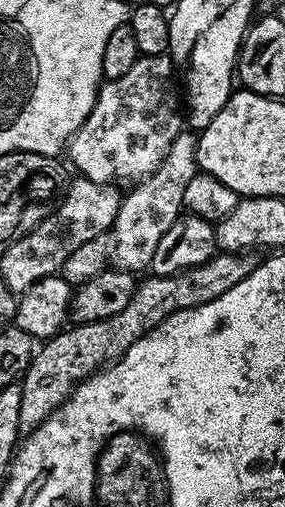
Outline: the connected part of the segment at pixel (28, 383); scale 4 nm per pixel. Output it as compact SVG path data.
M217 252L210 260L206 260L206 264L198 264L189 270L183 270L170 276L148 276L145 282L143 279L137 285L136 291L130 296L130 302L126 304L126 308L122 308L122 312L117 312L114 316L106 316L104 320L94 320L94 324L69 325L59 334L47 339L41 345L44 347L41 350L39 347L33 353L32 360L28 363L28 368L24 371L20 382L22 408L18 411L18 424L20 425L21 435L27 436L39 428L51 414L59 410L68 401L72 391L84 379L92 377L101 368L117 361L121 355L128 351L130 344L134 344L144 334L150 333L154 327L162 324L162 320L166 320L166 316L184 310L187 306L197 306L214 300L222 292L226 292L234 284L238 284L238 280L250 276L250 272L254 272L254 268L260 265L261 261L261 255L256 252Z

